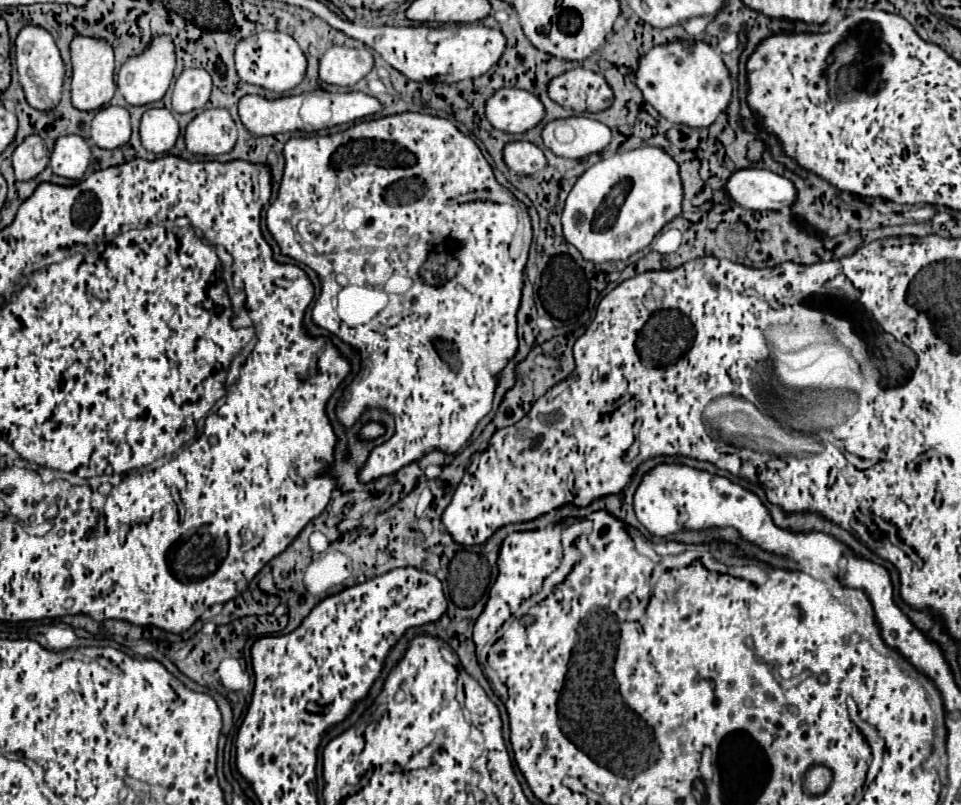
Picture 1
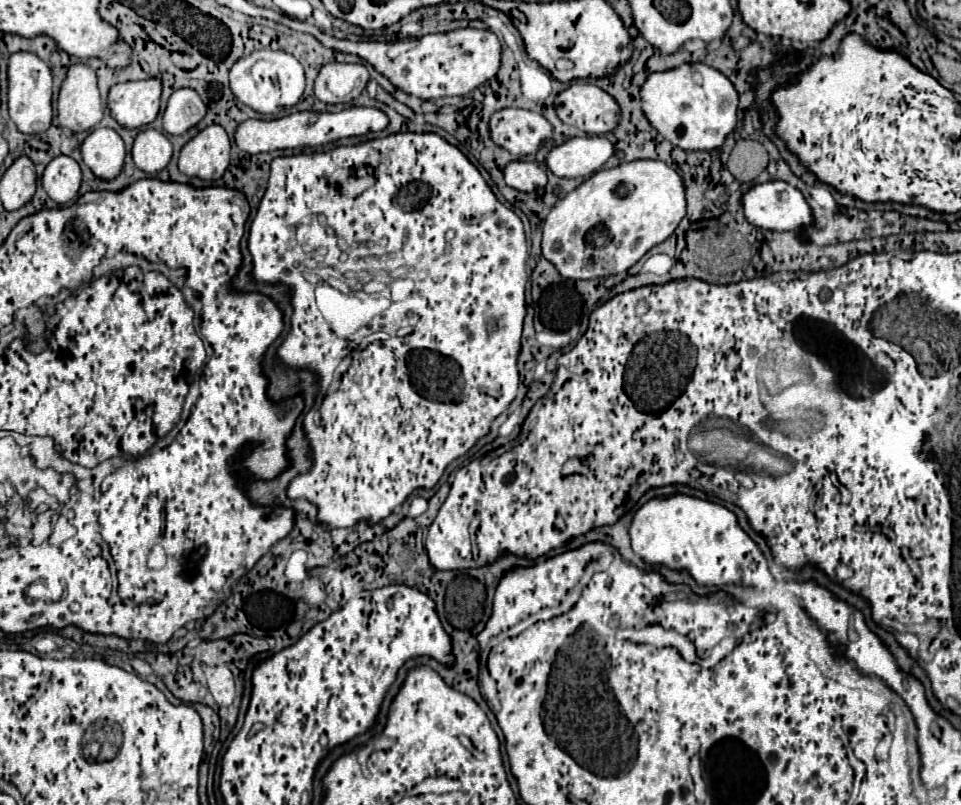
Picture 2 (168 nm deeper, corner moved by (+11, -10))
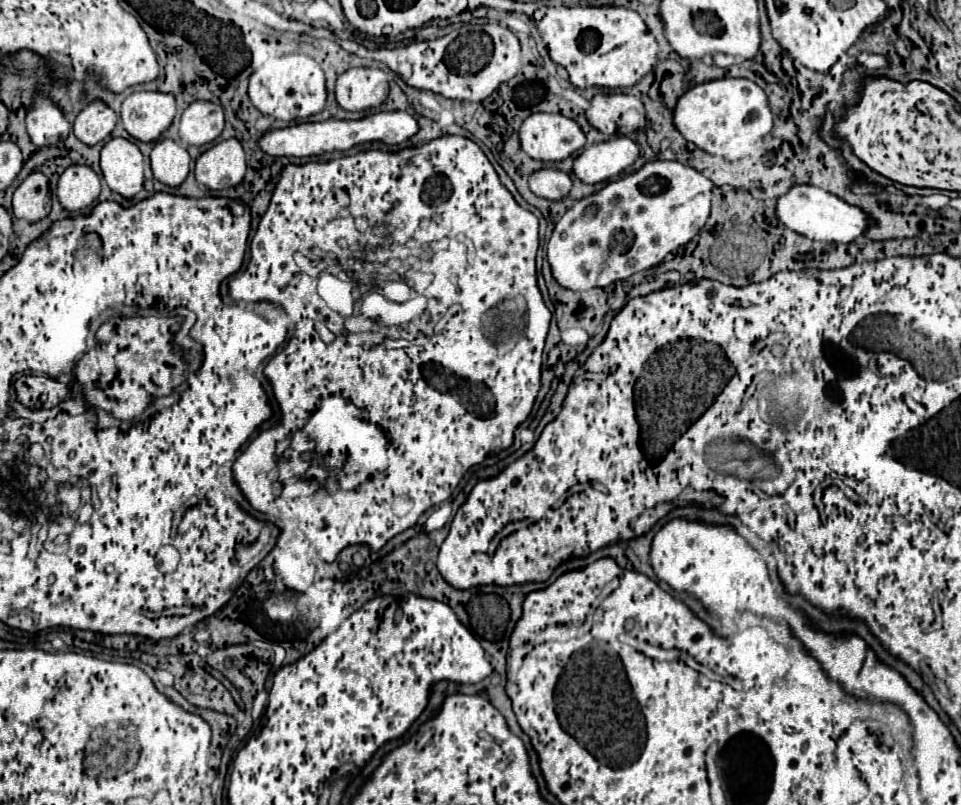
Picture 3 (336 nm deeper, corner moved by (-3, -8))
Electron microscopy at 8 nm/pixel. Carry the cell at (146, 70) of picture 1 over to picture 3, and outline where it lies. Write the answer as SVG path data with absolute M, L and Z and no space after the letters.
M143 90L123 100L121 120L125 130L141 140L153 142L165 132L175 116L175 96L169 92Z

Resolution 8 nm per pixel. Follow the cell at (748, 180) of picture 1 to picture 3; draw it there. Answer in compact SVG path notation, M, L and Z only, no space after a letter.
M795 184L775 202L775 216L791 230L811 240L829 240L829 242L853 242L863 236L863 230L869 226L869 218L863 210L845 204L835 194L829 194L811 184Z

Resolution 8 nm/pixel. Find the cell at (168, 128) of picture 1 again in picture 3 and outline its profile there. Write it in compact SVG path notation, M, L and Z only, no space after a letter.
M171 138L159 140L151 150L153 176L167 186L179 186L185 180L189 174L189 162L189 152Z

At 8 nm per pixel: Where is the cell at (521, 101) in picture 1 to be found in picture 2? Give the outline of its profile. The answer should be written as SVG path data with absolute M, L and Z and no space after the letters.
M505 108L491 118L493 142L517 156L535 154L543 142L551 140L551 136L551 122L531 110Z

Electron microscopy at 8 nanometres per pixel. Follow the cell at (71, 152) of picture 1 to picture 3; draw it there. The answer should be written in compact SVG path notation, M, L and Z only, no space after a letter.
M73 164L59 176L57 198L69 212L77 212L95 204L99 192L101 182L91 166Z

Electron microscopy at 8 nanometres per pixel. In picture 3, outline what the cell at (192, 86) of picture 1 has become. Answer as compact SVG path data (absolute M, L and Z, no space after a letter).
M195 100L189 108L181 114L179 124L179 138L183 144L203 146L213 142L225 124L223 106L209 102L209 100Z

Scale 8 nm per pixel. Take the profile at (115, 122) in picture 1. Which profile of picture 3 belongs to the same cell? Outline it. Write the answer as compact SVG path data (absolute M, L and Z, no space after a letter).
M111 138L101 150L101 172L109 188L125 198L143 188L143 154L127 138Z

